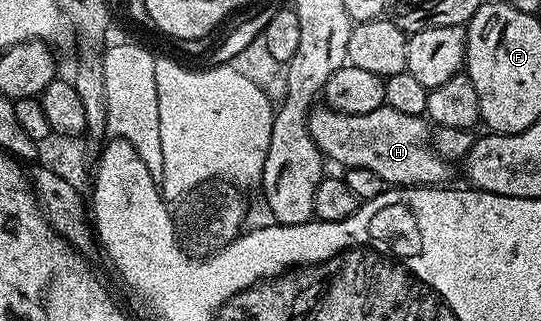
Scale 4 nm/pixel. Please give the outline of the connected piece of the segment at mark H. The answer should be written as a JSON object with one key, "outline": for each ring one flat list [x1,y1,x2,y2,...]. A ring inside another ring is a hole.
{"outline":[[385,104,365,113,318,108,308,114,308,130,329,162,337,161,344,169,367,167,392,187,436,187,447,182,449,162,432,148,430,125,423,116,400,114]]}

